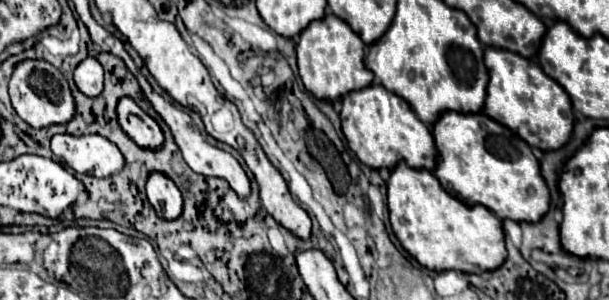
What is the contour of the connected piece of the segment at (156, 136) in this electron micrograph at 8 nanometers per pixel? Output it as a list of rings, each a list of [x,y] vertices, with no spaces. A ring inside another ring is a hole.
[[[121,98],[117,106],[119,124],[129,138],[133,138],[141,148],[147,150],[161,150],[163,148],[163,132],[159,124],[145,114],[131,98]]]

